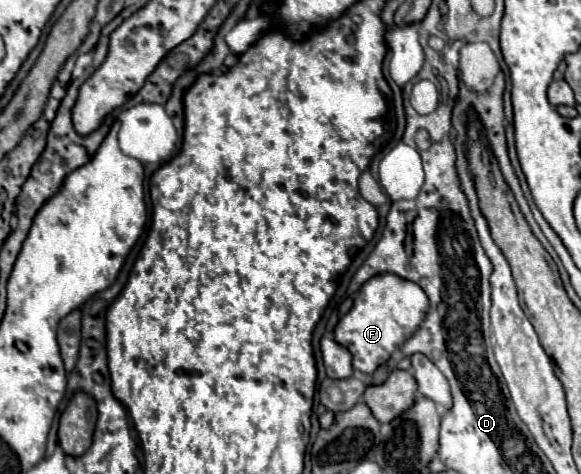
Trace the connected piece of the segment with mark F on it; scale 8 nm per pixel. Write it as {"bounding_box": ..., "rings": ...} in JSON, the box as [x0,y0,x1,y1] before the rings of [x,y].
{"bounding_box":[335,275,429,375],"rings":[[[397,275],[371,277],[359,291],[351,311],[337,323],[335,341],[347,347],[353,355],[353,367],[365,375],[371,375],[381,363],[385,363],[395,347],[413,335],[421,325],[429,307],[429,299],[417,283],[405,281]]]}

